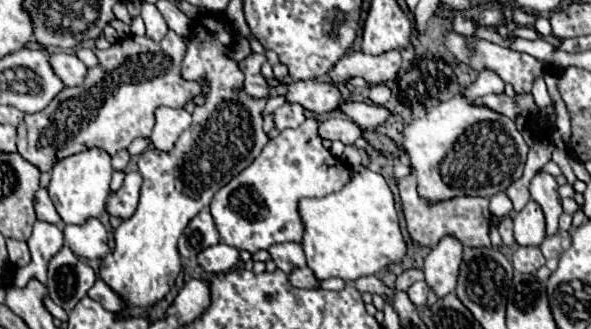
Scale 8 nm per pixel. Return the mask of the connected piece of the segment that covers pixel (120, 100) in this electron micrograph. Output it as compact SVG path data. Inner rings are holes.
M171 30L161 42L153 42L145 36L129 36L115 42L109 50L95 50L99 66L89 68L81 86L65 88L45 110L25 114L25 120L17 126L17 152L41 172L51 172L57 160L81 152L83 148L99 146L115 154L127 148L135 138L149 136L159 106L183 108L189 100L199 96L199 84L181 76L185 52L185 40ZM105 84L115 86L103 92Z

